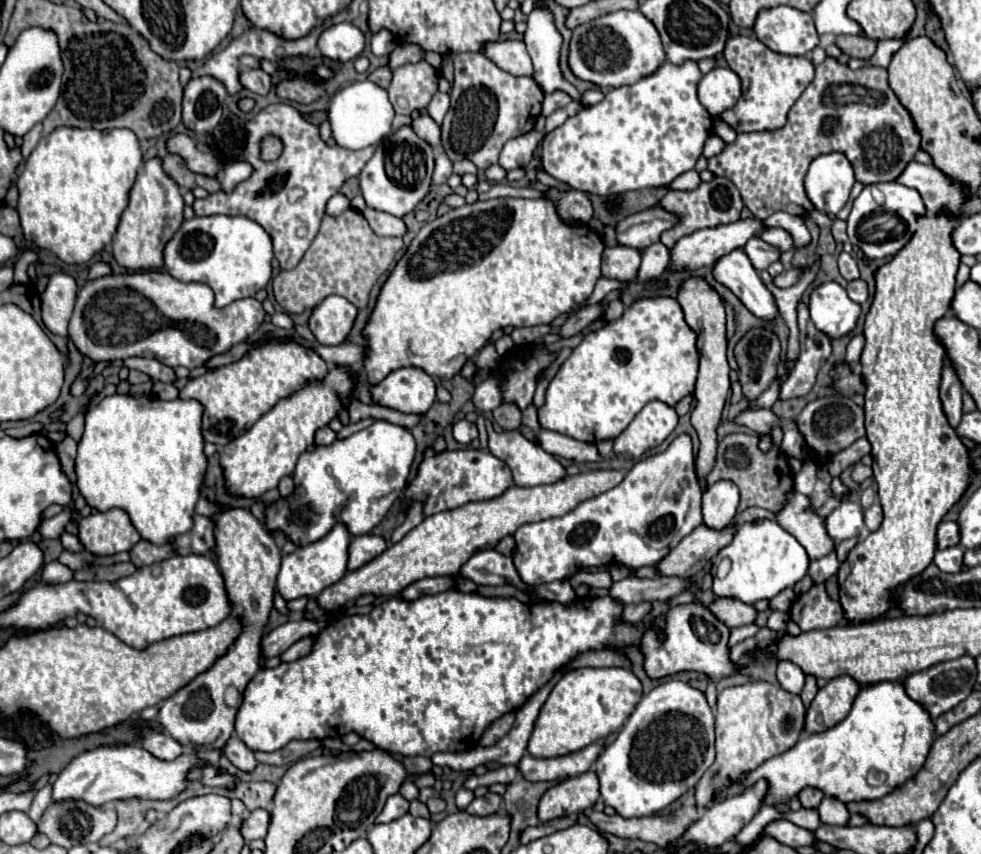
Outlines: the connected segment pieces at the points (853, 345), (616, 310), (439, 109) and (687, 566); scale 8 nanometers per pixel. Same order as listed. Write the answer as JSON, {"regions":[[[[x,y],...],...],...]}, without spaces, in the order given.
{"regions":[[[[863,334],[853,336],[850,340],[845,356],[845,365],[853,371],[860,361],[862,350],[865,344],[865,338]]],[[[617,299],[614,301],[611,301],[608,304],[608,307],[606,309],[606,312],[604,314],[604,319],[607,321],[609,320],[615,320],[617,318],[620,318],[624,311],[624,304],[622,300]]],[[[437,92],[437,94],[433,96],[433,100],[429,102],[429,106],[427,106],[427,114],[429,114],[437,124],[441,124],[441,122],[443,122],[443,116],[447,114],[447,110],[449,110],[449,94]]],[[[701,524],[669,552],[669,556],[665,556],[657,564],[657,568],[663,576],[679,576],[679,578],[695,576],[707,566],[707,562],[711,562],[711,558],[717,556],[721,548],[731,544],[733,534],[735,526],[715,530]]]]}

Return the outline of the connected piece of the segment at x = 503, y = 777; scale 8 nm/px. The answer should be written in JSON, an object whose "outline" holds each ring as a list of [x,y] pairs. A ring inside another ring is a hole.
{"outline":[[[501,766],[497,770],[489,770],[487,774],[483,776],[469,776],[467,782],[465,782],[465,788],[469,790],[475,790],[477,786],[491,786],[495,782],[503,782],[503,784],[509,784],[517,778],[517,770],[515,766]]]}

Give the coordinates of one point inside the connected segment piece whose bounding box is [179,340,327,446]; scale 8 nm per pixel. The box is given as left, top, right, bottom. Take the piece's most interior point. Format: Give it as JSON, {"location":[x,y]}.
{"location":[236,396]}

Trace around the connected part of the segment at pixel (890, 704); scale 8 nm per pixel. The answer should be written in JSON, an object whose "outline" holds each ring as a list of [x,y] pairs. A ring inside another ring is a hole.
{"outline":[[[903,680],[873,682],[859,690],[845,720],[825,732],[805,732],[791,750],[767,760],[763,766],[749,772],[745,780],[729,784],[723,798],[741,794],[759,778],[767,778],[769,794],[765,804],[769,806],[789,804],[805,786],[819,788],[825,796],[839,798],[845,804],[877,800],[919,772],[933,738],[935,724],[931,716],[919,702],[907,696]]]}

